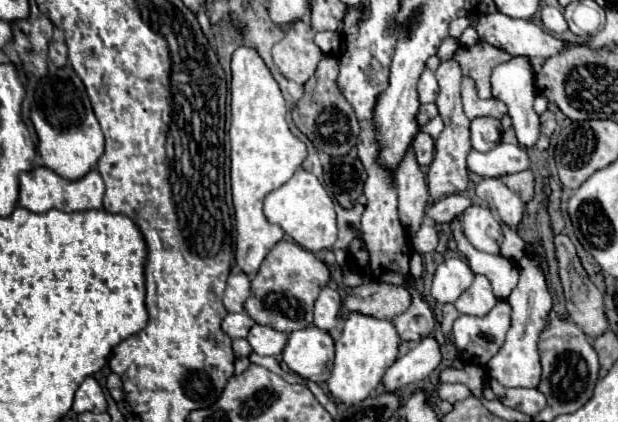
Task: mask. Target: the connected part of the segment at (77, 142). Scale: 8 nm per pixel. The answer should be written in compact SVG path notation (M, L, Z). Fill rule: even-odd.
M50 66L48 76L36 88L30 118L38 132L38 154L46 168L58 172L64 180L78 180L96 168L100 156L104 154L104 136L92 112L84 84L72 66Z

